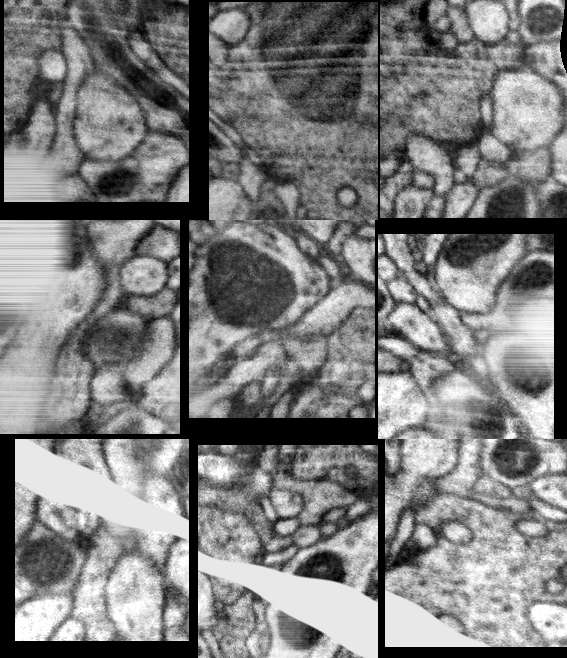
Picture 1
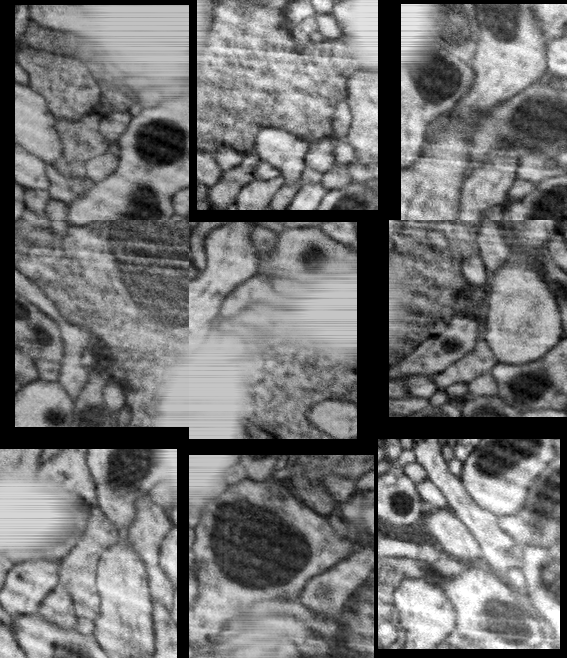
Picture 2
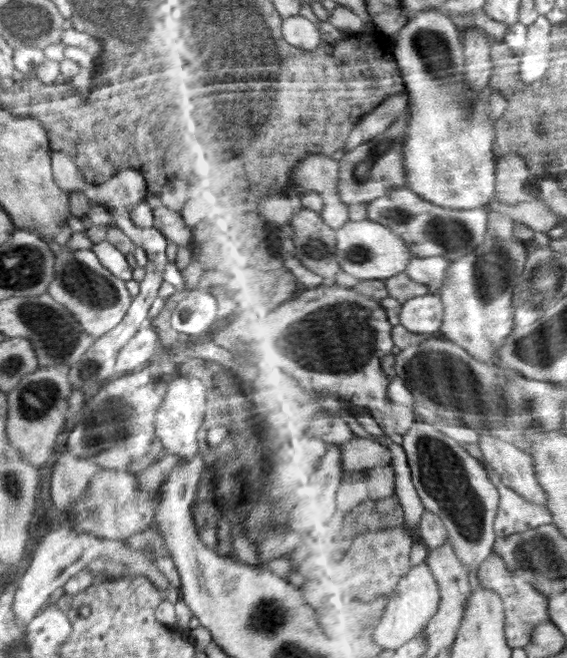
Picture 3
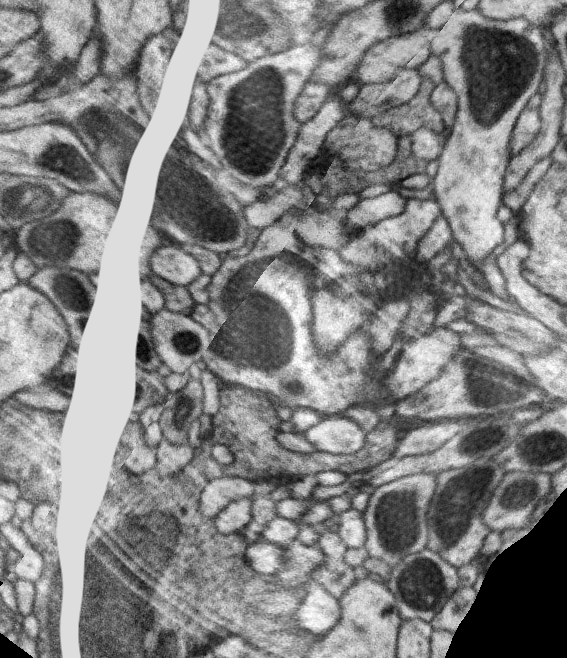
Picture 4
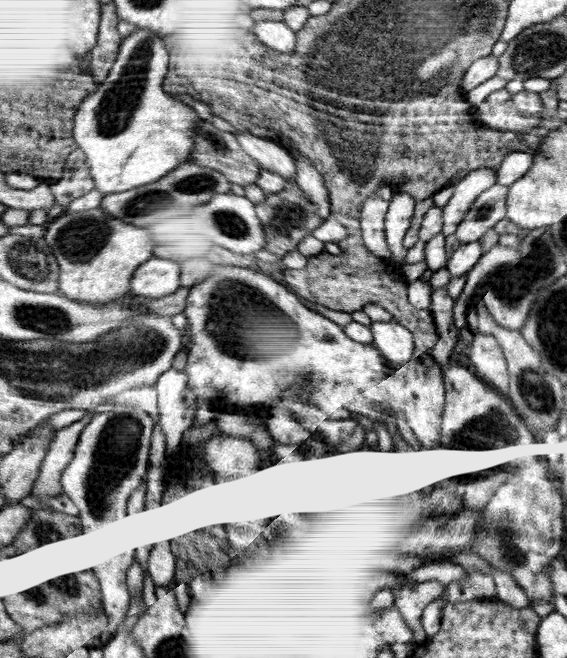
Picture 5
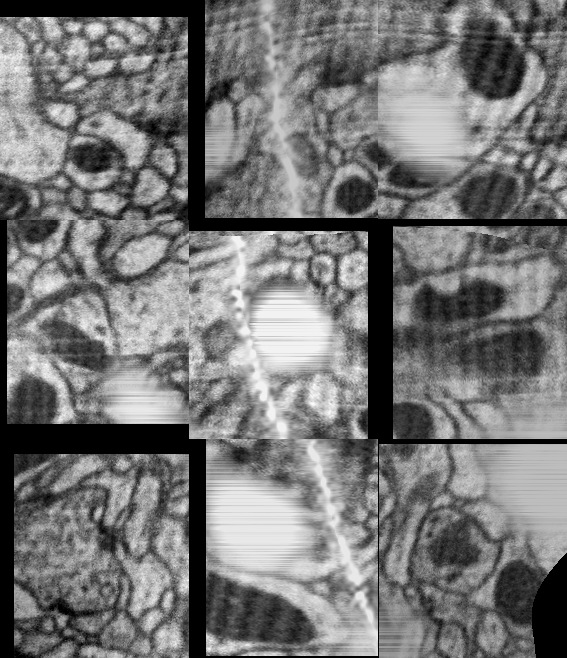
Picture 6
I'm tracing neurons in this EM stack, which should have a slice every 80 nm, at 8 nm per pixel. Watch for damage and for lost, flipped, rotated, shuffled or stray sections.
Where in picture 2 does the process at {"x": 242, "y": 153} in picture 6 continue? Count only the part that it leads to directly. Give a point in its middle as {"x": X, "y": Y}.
{"x": 201, "y": 164}

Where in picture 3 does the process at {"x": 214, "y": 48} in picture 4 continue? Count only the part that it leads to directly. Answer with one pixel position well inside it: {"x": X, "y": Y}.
{"x": 516, "y": 513}

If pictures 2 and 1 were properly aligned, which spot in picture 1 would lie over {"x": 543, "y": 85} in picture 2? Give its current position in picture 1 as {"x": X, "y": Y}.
{"x": 114, "y": 306}

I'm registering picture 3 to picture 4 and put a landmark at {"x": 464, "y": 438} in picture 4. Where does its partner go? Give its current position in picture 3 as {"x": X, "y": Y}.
{"x": 103, "y": 368}

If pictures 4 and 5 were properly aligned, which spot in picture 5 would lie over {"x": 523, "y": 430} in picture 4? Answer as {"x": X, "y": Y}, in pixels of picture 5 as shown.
{"x": 556, "y": 417}

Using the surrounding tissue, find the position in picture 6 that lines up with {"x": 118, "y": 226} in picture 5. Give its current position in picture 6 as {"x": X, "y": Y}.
{"x": 451, "y": 194}

